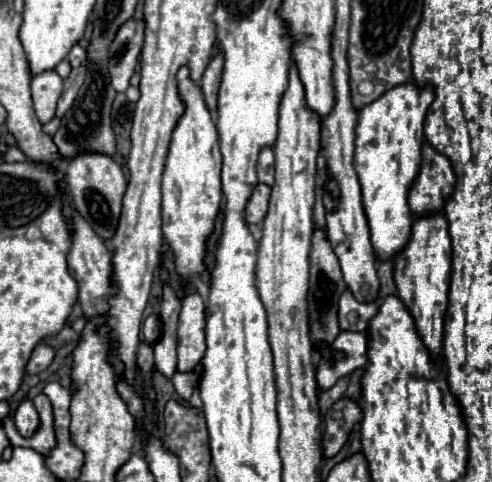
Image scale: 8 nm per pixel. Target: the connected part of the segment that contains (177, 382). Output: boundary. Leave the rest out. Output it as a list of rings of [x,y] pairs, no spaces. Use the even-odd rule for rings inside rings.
[[[175,372],[175,376],[171,380],[173,380],[173,386],[175,386],[179,398],[189,400],[191,394],[193,394],[193,390],[195,390],[195,386],[197,386],[197,374],[195,372],[189,372],[189,374]]]

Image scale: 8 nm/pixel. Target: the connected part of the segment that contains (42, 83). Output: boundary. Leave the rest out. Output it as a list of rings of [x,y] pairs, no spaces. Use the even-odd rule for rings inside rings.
[[[55,70],[43,72],[31,80],[33,108],[41,124],[47,124],[55,118],[55,106],[59,102],[59,94],[63,90],[63,80]]]

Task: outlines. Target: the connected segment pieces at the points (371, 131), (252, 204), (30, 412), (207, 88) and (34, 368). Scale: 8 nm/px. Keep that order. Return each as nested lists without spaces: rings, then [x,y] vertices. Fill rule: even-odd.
[[[409,80],[405,84],[399,84],[391,90],[387,90],[381,98],[377,98],[375,102],[371,102],[359,110],[357,128],[355,128],[357,138],[355,138],[355,162],[353,164],[357,170],[359,182],[361,182],[363,208],[365,208],[367,220],[369,220],[369,228],[371,228],[373,250],[379,260],[393,258],[407,244],[407,238],[411,234],[413,214],[407,204],[407,192],[419,172],[421,144],[425,140],[423,122],[425,122],[425,112],[433,100],[435,100],[433,86],[417,86],[413,80]]]
[[[257,184],[247,206],[245,206],[245,220],[249,224],[257,224],[265,218],[267,214],[267,204],[269,204],[269,194],[271,194],[271,186],[267,184]]]
[[[31,400],[21,402],[21,406],[17,408],[13,420],[15,420],[15,426],[17,426],[19,434],[25,436],[25,438],[33,436],[37,432],[37,428],[39,428],[39,414],[37,414]]]
[[[217,56],[209,62],[203,78],[201,78],[201,90],[205,96],[205,104],[211,114],[217,112],[217,92],[221,84],[221,70],[223,70],[223,58]]]
[[[41,342],[39,346],[35,346],[31,360],[27,362],[27,374],[39,374],[43,372],[55,358],[55,348],[49,346],[47,342]]]

